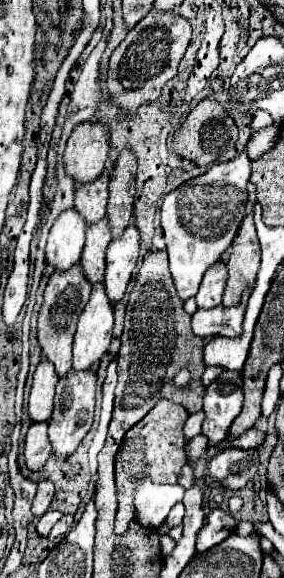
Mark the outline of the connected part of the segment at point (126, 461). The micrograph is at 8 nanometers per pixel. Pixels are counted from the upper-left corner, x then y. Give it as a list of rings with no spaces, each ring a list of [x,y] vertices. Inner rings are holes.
[[[159,400],[151,412],[139,420],[131,430],[127,430],[123,444],[119,446],[117,458],[115,458],[115,482],[117,482],[117,516],[115,516],[115,534],[127,532],[129,522],[135,520],[135,480],[151,478],[155,484],[177,484],[181,468],[187,464],[183,446],[183,424],[187,420],[187,412],[183,406],[171,402],[171,400]]]

